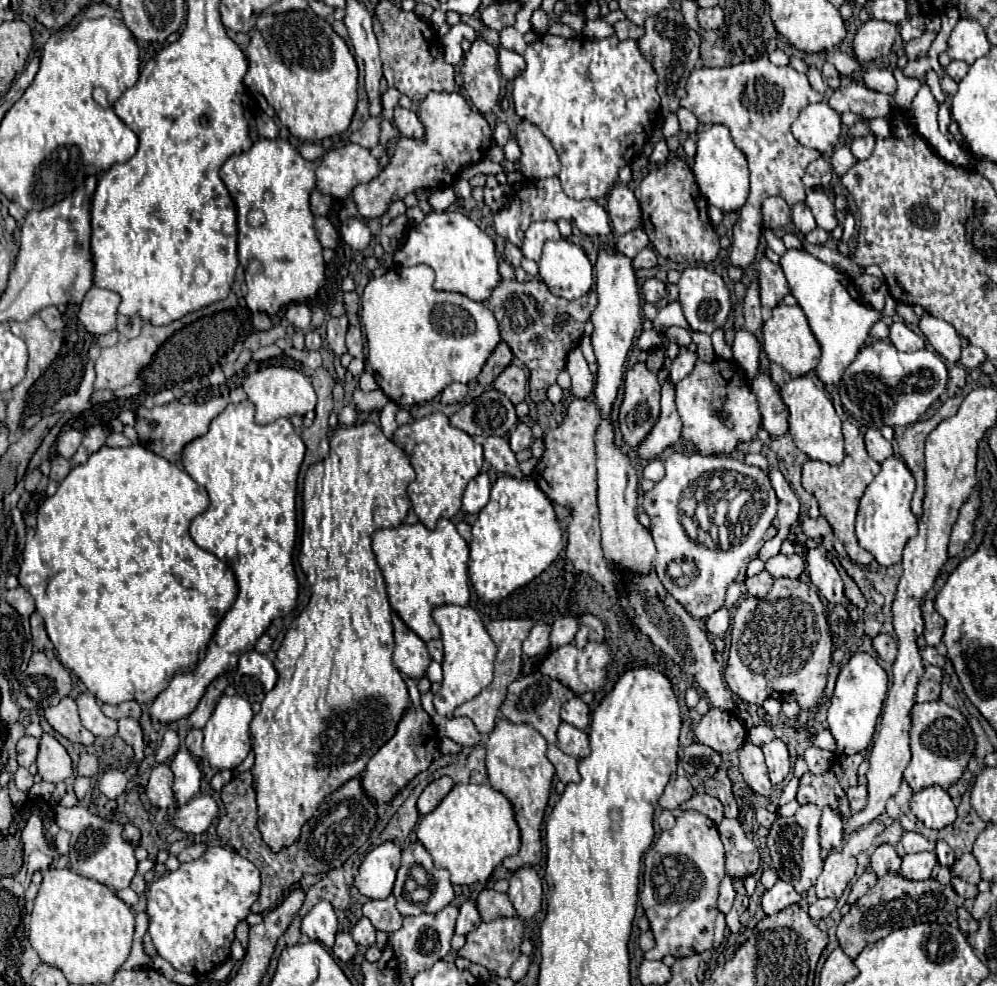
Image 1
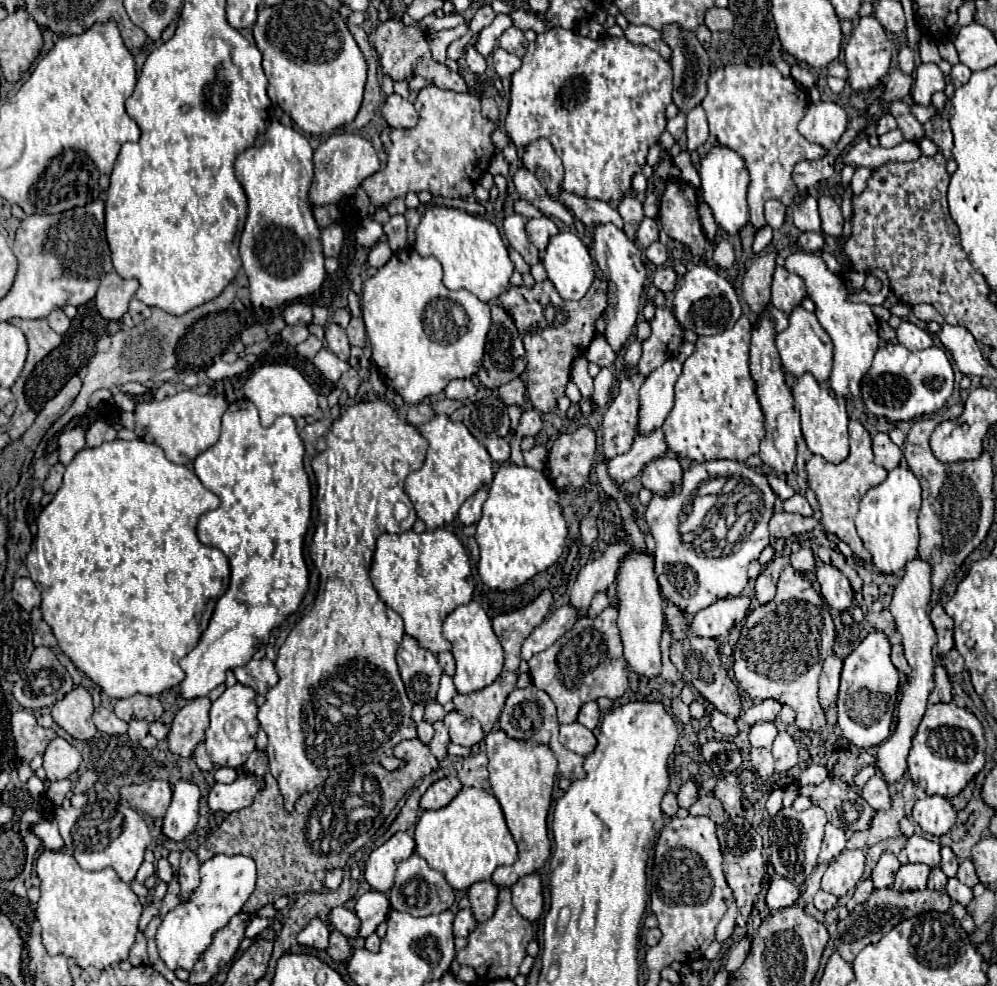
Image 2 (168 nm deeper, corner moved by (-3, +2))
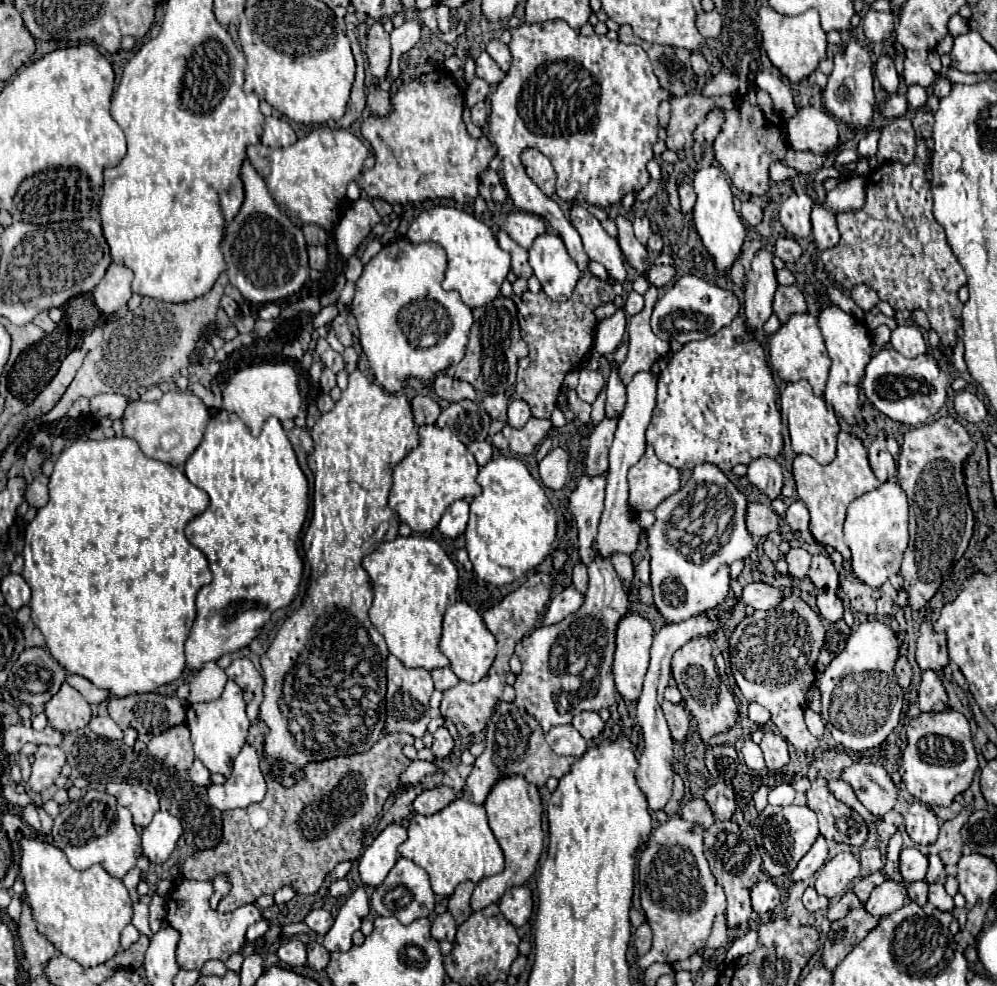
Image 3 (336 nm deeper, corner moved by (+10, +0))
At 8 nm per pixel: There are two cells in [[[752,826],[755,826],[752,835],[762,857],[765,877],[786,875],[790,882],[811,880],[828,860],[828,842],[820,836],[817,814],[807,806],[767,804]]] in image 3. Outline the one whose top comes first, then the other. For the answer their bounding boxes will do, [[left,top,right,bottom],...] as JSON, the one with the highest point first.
[[752,804,820,879],[788,836,828,882]]

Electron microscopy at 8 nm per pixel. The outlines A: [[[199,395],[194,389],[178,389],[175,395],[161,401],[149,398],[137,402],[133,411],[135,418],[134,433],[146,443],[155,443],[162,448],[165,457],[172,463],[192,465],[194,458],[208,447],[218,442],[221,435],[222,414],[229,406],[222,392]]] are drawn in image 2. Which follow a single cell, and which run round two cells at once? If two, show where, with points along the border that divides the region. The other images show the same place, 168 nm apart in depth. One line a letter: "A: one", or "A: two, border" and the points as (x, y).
A: one

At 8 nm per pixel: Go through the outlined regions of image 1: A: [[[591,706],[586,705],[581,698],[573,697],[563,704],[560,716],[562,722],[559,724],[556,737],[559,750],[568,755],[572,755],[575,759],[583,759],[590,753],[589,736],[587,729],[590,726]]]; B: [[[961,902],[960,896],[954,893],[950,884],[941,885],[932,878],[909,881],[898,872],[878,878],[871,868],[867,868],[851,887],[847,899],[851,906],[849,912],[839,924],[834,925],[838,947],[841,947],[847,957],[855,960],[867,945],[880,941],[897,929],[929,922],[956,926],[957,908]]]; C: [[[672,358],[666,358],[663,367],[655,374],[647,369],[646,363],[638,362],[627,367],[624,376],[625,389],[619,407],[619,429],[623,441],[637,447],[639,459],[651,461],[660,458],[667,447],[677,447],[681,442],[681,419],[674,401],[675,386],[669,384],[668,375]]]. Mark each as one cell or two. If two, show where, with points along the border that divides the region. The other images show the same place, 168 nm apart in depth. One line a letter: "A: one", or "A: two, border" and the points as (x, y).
A: two, border (562, 722), (568, 722), (586, 730)
B: two, border (878, 878), (864, 893), (850, 905)
C: two, border (656, 374), (660, 385), (659, 414), (637, 447)

